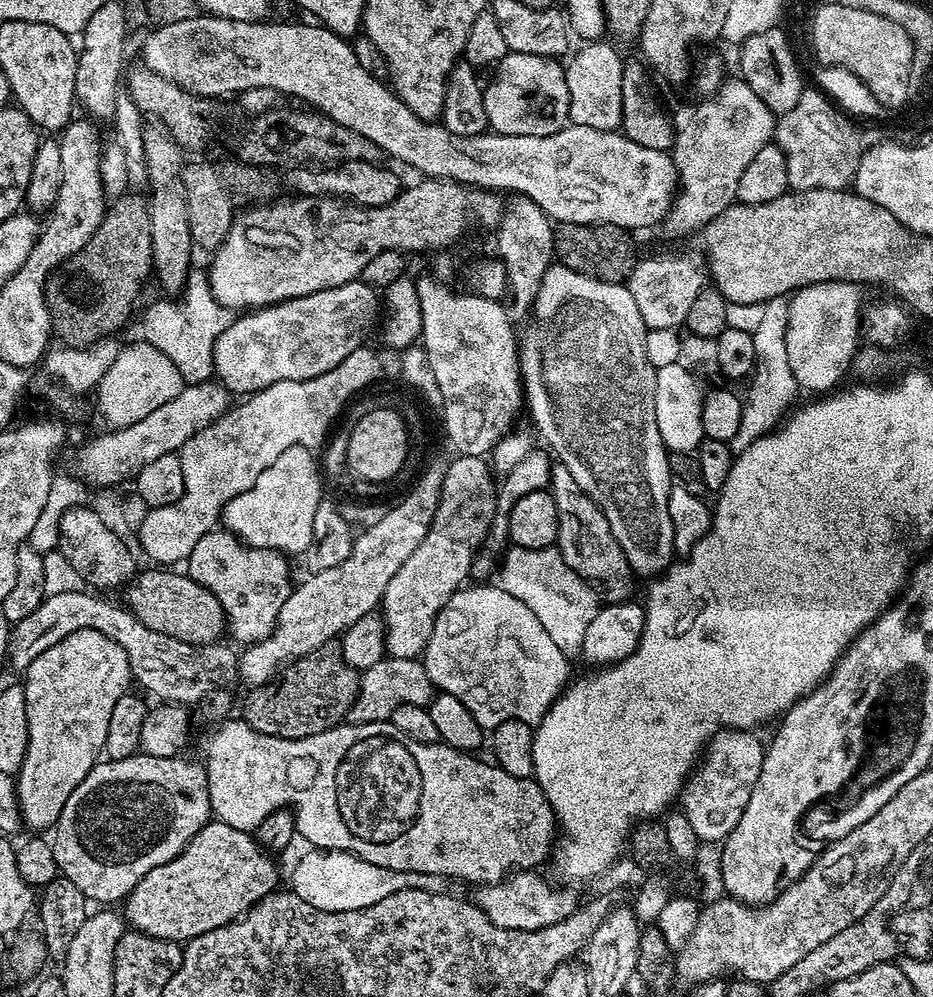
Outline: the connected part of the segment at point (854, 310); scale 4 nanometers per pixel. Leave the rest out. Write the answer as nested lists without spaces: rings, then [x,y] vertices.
[[[831,280],[825,284],[811,284],[805,288],[800,288],[797,292],[791,293],[789,304],[789,325],[786,326],[786,351],[787,357],[789,358],[790,370],[794,378],[797,380],[799,387],[806,390],[809,388],[810,391],[816,392],[812,394],[824,394],[829,390],[835,389],[836,384],[844,375],[850,372],[853,367],[853,357],[856,355],[858,349],[861,347],[862,341],[862,307],[860,308],[860,292],[862,292],[861,285],[859,284],[847,284],[845,280]]]

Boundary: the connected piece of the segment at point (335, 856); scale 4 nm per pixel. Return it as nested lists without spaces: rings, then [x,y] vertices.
[[[307,849],[307,853],[302,855],[295,864],[290,874],[290,890],[302,902],[309,903],[310,906],[318,910],[328,912],[348,912],[350,910],[360,910],[366,906],[372,906],[380,900],[382,889],[380,889],[380,876],[382,870],[373,863],[366,862],[365,859],[358,858],[348,851],[334,851],[332,849]]]

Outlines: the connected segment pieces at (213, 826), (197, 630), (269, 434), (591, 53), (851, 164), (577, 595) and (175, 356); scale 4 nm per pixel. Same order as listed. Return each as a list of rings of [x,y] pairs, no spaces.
[[[212,818],[198,834],[194,834],[191,842],[170,862],[162,866],[154,866],[150,874],[143,876],[134,886],[134,890],[122,904],[122,915],[129,925],[137,928],[137,933],[148,938],[162,938],[187,942],[198,934],[206,934],[210,930],[218,930],[218,926],[226,926],[231,920],[238,920],[249,908],[255,906],[262,898],[277,891],[280,876],[276,873],[276,864],[265,849],[256,843],[252,832],[243,832],[234,826],[226,826],[221,820]]]
[[[152,566],[149,572],[141,571],[132,577],[127,585],[128,601],[126,607],[150,630],[170,635],[181,642],[190,644],[215,644],[225,635],[226,621],[224,611],[197,580],[180,570],[165,570],[160,566]]]
[[[362,346],[354,350],[354,354],[338,362],[334,370],[318,374],[318,378],[274,382],[274,386],[266,386],[262,391],[251,393],[247,398],[241,399],[244,401],[237,408],[236,405],[229,407],[228,411],[223,412],[213,424],[198,430],[180,448],[178,455],[182,462],[184,493],[178,498],[178,502],[170,502],[170,506],[149,508],[140,517],[138,531],[140,531],[141,550],[152,559],[152,562],[160,566],[176,566],[179,565],[176,564],[179,560],[180,563],[187,561],[194,546],[198,546],[198,538],[202,538],[217,527],[225,506],[234,498],[238,498],[242,490],[250,490],[250,486],[258,482],[258,474],[262,474],[266,466],[273,464],[284,451],[290,450],[290,446],[319,449],[319,444],[321,443],[321,447],[325,443],[326,437],[333,431],[338,417],[345,411],[349,401],[372,386],[367,384],[374,383],[379,376],[379,358],[368,349],[368,346]]]
[[[604,40],[585,43],[565,65],[567,89],[570,93],[568,118],[571,123],[590,126],[594,130],[617,131],[621,127],[622,80],[624,60],[615,45]]]
[[[806,90],[798,98],[794,110],[783,113],[775,121],[774,143],[786,158],[789,189],[801,192],[815,188],[847,189],[856,177],[862,145],[856,137],[856,128],[820,90]]]
[[[512,546],[503,553],[503,556],[504,565],[501,568],[499,565],[498,568],[499,587],[514,594],[518,602],[526,602],[526,606],[534,610],[538,622],[546,626],[546,634],[550,634],[550,639],[557,644],[558,650],[562,650],[564,656],[579,657],[582,638],[586,638],[590,621],[602,607],[596,588],[570,568],[555,547],[530,550]]]
[[[189,271],[184,291],[175,298],[156,300],[144,312],[143,343],[154,346],[170,358],[184,379],[185,385],[202,384],[213,379],[212,355],[214,342],[234,319],[229,309],[222,307],[210,290],[207,271]]]

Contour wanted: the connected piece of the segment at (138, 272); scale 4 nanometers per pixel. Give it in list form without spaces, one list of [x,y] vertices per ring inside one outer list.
[[[125,194],[111,201],[105,211],[98,230],[73,256],[69,256],[45,282],[45,306],[52,316],[52,331],[55,339],[65,348],[89,348],[100,340],[109,339],[127,320],[140,296],[140,287],[144,284],[152,267],[152,243],[150,242],[150,218],[148,201],[142,195]]]

